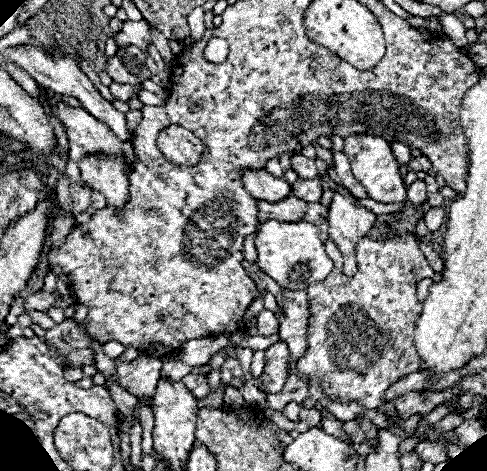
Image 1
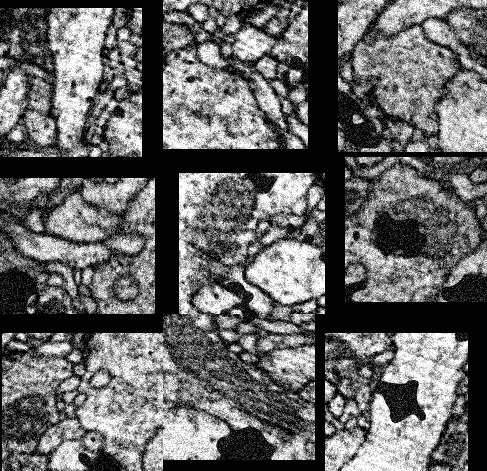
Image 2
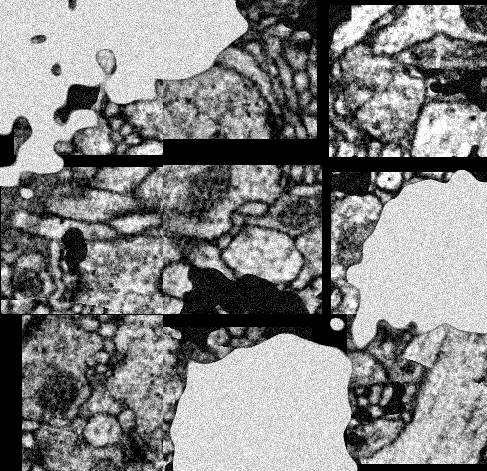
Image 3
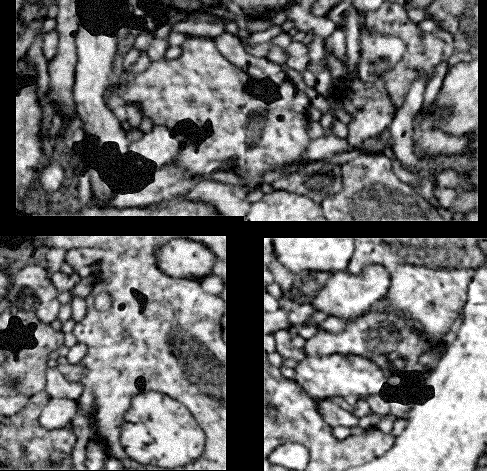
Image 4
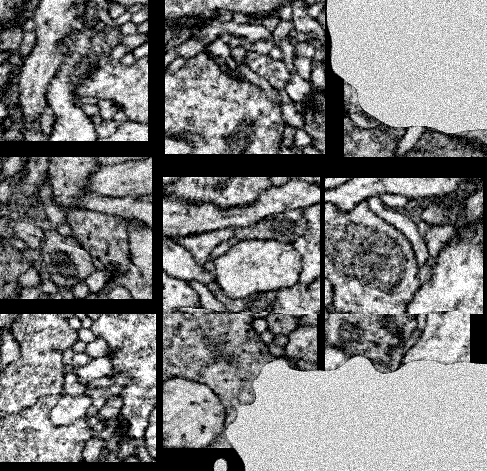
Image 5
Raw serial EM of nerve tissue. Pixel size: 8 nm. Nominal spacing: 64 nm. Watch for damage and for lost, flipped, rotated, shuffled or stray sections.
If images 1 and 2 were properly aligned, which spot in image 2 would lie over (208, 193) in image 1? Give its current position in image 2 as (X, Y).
(188, 259)

